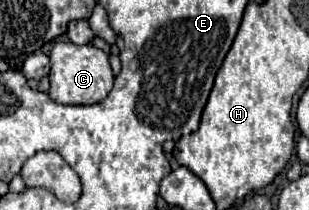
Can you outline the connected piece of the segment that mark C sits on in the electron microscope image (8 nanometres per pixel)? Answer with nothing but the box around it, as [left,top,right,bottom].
[49,41,113,105]

